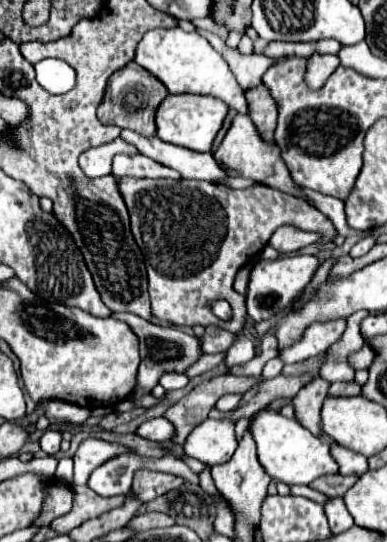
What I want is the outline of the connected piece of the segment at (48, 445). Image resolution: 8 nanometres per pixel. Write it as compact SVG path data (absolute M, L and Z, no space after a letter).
M48 430L48 432L40 438L40 448L42 448L42 452L54 456L54 454L60 450L60 440L62 440L60 432L56 432L56 430Z

